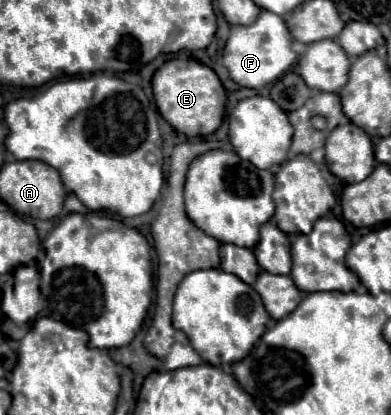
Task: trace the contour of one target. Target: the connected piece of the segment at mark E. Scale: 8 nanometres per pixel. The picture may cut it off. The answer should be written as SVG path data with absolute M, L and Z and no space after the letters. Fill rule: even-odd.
M172 58L154 72L152 88L154 88L154 100L156 100L160 114L164 116L164 120L168 124L172 124L172 128L176 132L182 132L188 138L208 136L222 124L226 90L212 68L200 64L192 58L186 58L186 60ZM178 64L182 64L182 66L178 66Z

